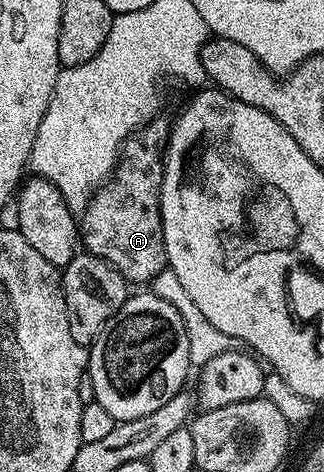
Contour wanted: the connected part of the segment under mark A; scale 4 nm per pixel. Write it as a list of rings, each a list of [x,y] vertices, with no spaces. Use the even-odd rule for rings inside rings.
[[[159,115],[132,133],[120,152],[117,175],[96,189],[77,221],[82,248],[105,259],[131,283],[150,283],[162,269],[168,268],[159,210],[168,132],[169,121]]]

